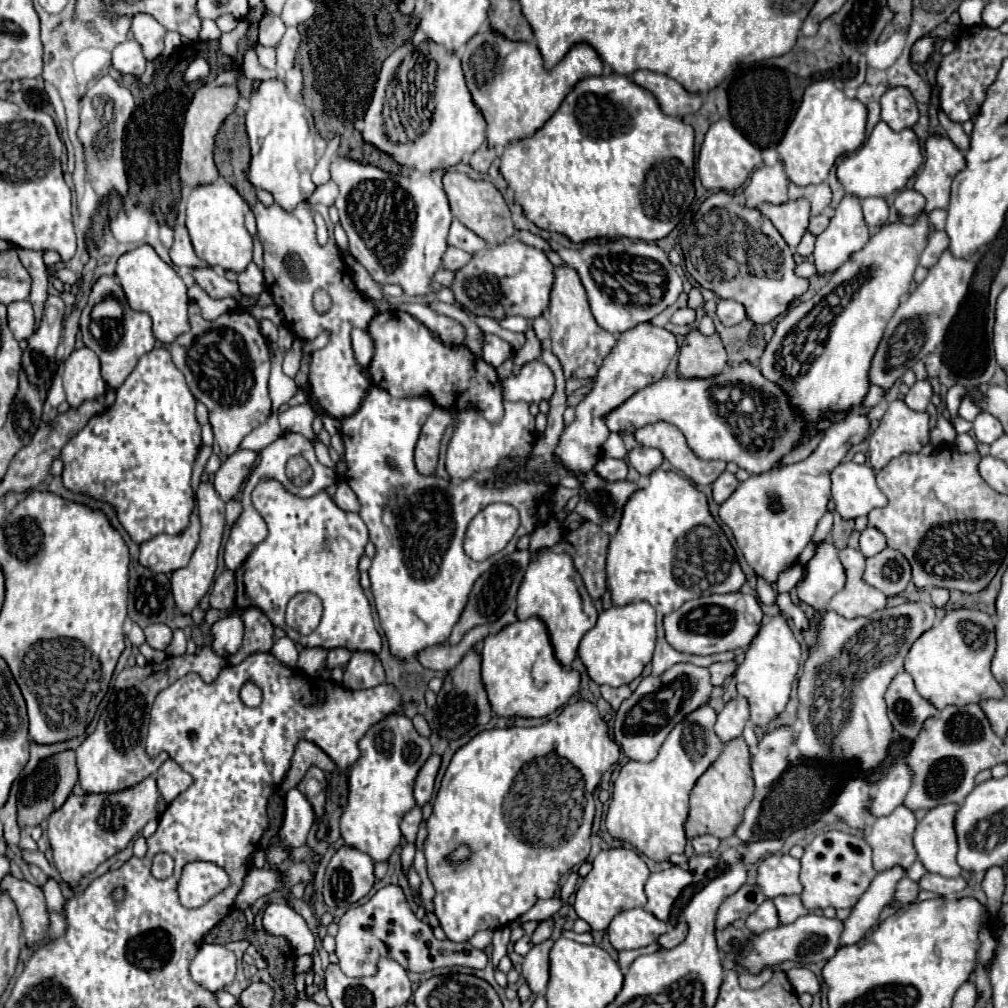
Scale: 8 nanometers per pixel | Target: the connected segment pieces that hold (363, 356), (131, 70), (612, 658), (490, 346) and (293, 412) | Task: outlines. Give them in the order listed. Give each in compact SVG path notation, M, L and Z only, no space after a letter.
M353 329L351 332L351 342L353 342L353 352L357 362L367 368L369 358L373 358L373 340L367 330Z
M127 40L113 50L113 68L121 74L131 74L139 78L145 72L145 64L147 60L135 40Z
M635 602L627 606L611 606L599 614L595 628L591 628L581 644L579 658L589 678L603 686L619 688L641 676L647 662L651 662L655 650L655 610L649 602Z
M485 332L483 346L481 346L481 356L488 364L498 367L512 352L513 348L503 338Z
M307 402L307 404L289 408L287 412L279 414L279 424L281 424L281 430L283 430L283 432L301 432L301 434L307 436L311 442L315 442L315 440L317 440L317 434L311 430L313 418L315 418L315 410L313 410L313 406Z

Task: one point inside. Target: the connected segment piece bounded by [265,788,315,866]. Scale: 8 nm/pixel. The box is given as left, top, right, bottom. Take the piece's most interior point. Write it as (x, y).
(298, 818)

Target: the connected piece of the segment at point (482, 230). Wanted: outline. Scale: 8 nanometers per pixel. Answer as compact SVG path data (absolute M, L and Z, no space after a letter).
M447 170L443 176L443 188L447 192L453 216L459 222L463 222L469 230L473 230L477 236L481 236L489 246L497 246L497 244L503 244L513 238L515 228L511 222L511 212L509 212L503 196L491 182L471 180L469 176L465 176L461 172Z

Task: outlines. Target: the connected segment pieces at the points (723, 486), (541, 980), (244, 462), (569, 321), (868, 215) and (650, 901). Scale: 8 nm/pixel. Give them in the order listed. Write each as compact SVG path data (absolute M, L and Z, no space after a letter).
M725 470L725 472L713 482L713 500L715 500L717 504L723 504L723 502L737 490L737 486L739 486L739 482L737 482L735 474L731 474L731 472Z
M545 940L541 944L535 944L529 954L523 960L523 976L529 982L531 992L541 994L549 980L549 950L553 946L553 940Z
M237 450L215 472L213 486L215 486L215 490L223 502L229 502L237 496L243 482L247 480L247 476L253 470L257 456L259 454L255 450Z
M569 266L555 268L555 282L549 304L549 322L551 322L551 350L559 358L565 378L593 378L603 358L615 346L617 338L595 322L589 310L585 288L577 272Z
M863 198L861 200L861 206L863 206L863 216L865 216L865 222L871 230L883 226L889 218L889 206L887 206L887 200L885 198Z
M671 866L667 868L667 872L651 874L645 884L645 894L647 894L645 910L649 910L655 918L667 922L673 902L677 900L681 890L691 882L693 882L691 872L679 866Z

